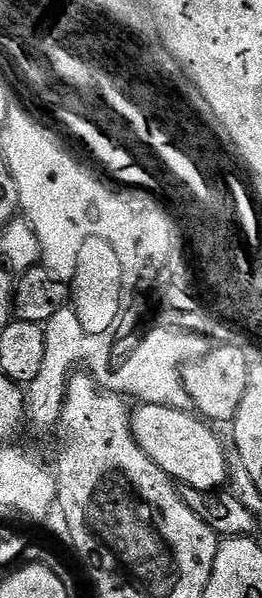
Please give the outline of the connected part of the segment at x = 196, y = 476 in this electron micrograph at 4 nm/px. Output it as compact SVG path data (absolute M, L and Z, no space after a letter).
M142 404L131 415L131 430L138 446L175 483L197 490L222 490L230 477L228 453L213 429L197 413L171 406Z

